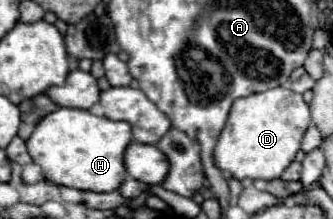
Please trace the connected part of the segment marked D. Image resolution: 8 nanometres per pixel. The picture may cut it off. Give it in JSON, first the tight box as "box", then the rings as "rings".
{"box":[214,87,310,179],"rings":[[[274,87],[264,93],[240,97],[232,103],[228,121],[214,149],[214,163],[230,177],[242,179],[278,179],[294,161],[304,131],[310,127],[310,109],[300,93]]]}

